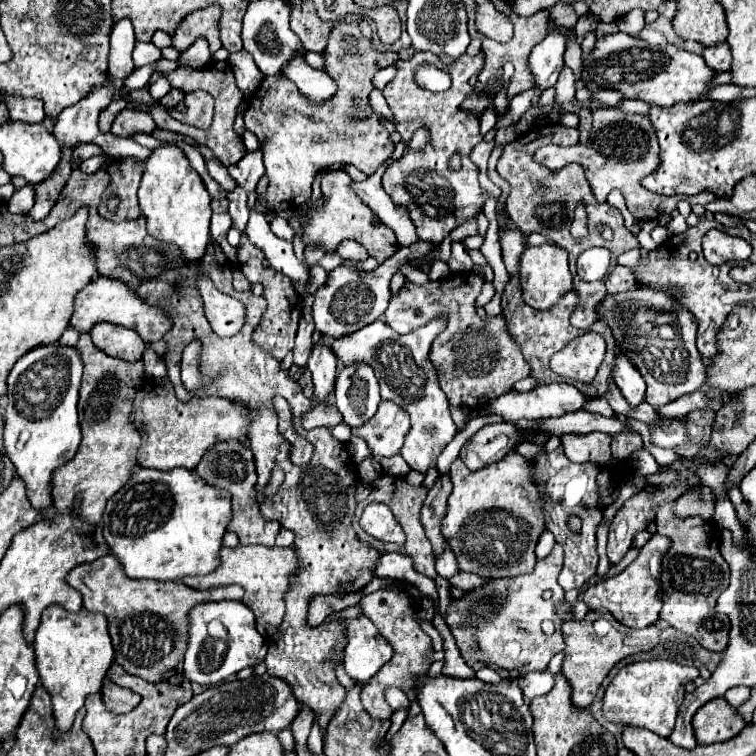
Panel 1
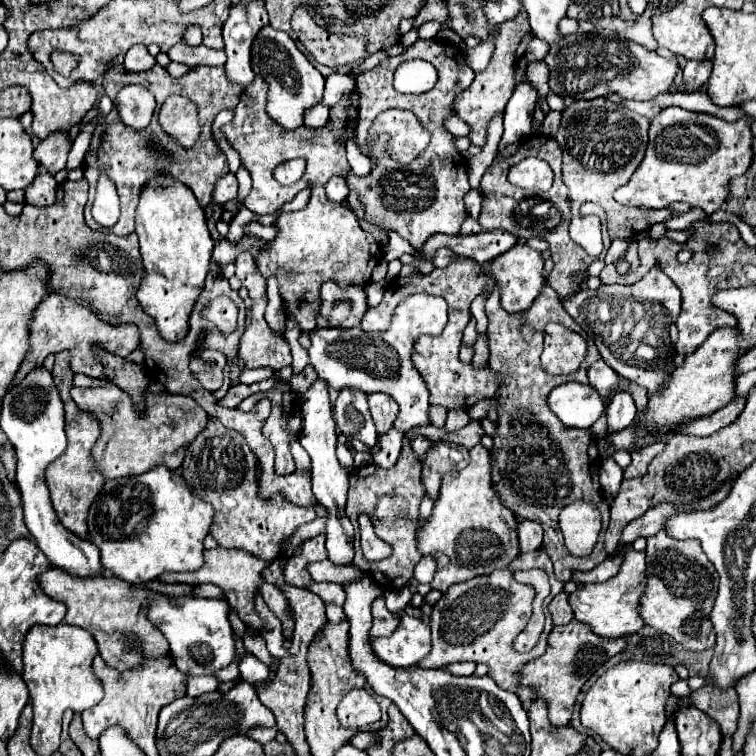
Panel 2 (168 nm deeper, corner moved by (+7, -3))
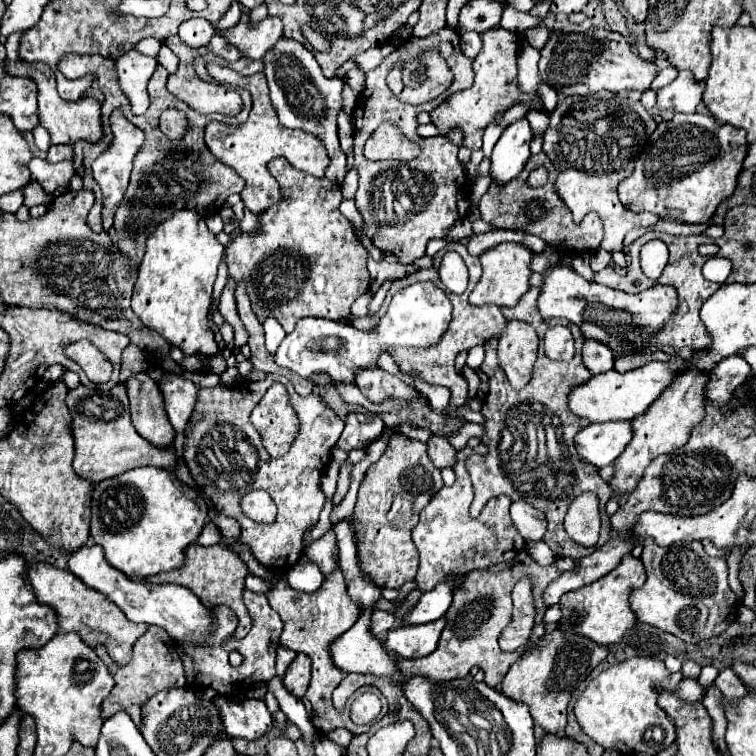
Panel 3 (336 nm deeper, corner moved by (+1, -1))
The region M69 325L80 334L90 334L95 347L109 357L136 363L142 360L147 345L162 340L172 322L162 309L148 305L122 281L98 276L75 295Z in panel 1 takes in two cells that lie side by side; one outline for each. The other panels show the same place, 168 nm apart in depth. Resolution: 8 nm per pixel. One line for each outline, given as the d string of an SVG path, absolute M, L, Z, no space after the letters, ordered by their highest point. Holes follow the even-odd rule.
M103 276L93 278L89 285L83 287L82 291L75 295L74 311L69 319L69 325L77 329L80 334L90 334L92 327L97 322L106 322L132 329L147 345L162 340L165 333L172 327L170 318L163 313L162 309L148 305L122 281Z
M97 322L90 336L99 351L127 363L142 360L147 346L136 331L106 322Z

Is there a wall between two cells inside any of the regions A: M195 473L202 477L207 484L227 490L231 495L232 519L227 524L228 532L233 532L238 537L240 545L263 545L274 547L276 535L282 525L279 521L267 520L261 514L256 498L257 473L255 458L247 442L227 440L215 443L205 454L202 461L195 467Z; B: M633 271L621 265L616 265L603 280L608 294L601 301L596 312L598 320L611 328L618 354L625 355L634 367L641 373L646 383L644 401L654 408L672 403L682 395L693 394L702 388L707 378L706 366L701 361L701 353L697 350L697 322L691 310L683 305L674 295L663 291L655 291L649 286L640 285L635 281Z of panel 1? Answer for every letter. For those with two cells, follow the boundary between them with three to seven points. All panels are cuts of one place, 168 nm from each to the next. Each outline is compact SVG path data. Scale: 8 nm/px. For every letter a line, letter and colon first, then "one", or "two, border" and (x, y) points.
A: one
B: two, border (641, 285), (612, 294), (608, 293)

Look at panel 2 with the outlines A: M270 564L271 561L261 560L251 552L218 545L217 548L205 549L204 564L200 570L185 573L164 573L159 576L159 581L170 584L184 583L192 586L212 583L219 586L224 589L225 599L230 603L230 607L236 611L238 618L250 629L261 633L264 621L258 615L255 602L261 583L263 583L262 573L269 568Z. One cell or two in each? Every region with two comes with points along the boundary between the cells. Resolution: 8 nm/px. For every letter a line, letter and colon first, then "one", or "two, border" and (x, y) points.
A: one

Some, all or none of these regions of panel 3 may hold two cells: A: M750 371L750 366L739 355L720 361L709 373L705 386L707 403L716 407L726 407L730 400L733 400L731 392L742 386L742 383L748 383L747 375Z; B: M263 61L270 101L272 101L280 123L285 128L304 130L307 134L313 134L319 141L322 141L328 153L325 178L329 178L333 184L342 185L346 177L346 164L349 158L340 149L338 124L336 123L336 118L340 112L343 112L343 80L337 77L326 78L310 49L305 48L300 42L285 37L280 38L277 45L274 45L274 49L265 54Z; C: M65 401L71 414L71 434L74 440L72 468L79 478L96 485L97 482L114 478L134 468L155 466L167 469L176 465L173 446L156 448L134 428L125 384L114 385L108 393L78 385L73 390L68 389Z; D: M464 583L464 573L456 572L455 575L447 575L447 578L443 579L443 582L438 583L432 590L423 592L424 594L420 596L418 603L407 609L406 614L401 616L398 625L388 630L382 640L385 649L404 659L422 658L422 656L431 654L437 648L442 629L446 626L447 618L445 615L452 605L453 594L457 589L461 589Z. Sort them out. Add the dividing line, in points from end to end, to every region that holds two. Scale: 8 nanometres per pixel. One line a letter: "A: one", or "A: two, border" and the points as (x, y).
A: one
B: one
C: one
D: two, border (444, 617), (442, 616), (421, 624), (398, 625)

